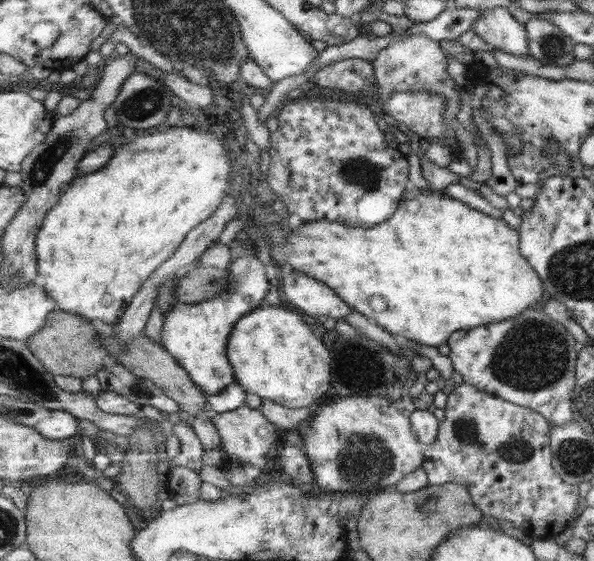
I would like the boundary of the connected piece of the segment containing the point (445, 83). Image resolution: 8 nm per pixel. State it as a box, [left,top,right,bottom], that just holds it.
[372,28,461,120]

